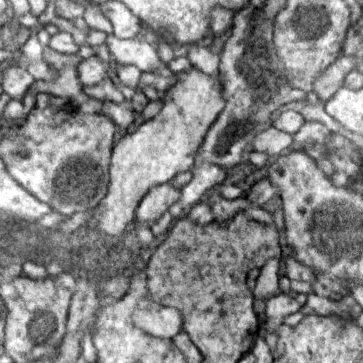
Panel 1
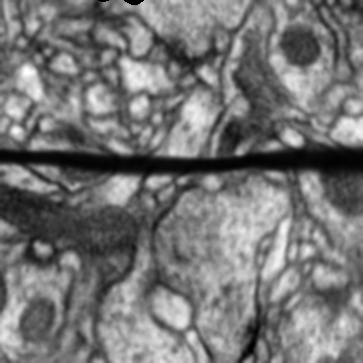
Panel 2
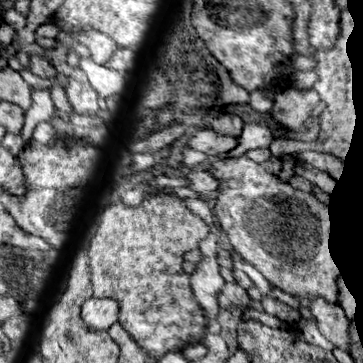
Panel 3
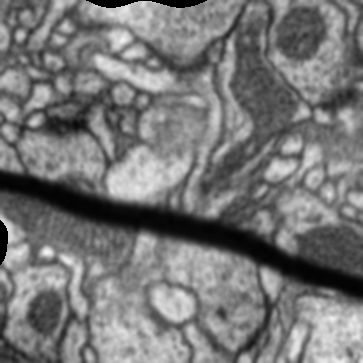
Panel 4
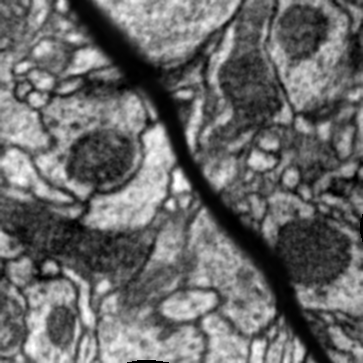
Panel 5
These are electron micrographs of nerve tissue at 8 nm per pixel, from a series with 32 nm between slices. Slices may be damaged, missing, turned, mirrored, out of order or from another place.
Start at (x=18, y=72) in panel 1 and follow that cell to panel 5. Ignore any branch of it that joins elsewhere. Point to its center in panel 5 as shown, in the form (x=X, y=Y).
(x=45, y=82)

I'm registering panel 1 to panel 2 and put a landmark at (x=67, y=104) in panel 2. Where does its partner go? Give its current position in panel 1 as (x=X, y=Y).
(x=65, y=78)

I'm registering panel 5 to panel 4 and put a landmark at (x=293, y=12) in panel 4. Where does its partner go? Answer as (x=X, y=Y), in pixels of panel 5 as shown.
(x=297, y=8)

